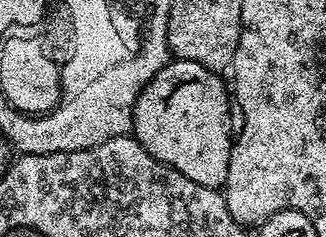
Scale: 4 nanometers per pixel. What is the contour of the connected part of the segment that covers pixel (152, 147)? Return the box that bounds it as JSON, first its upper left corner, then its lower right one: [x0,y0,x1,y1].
[132,59,232,190]

